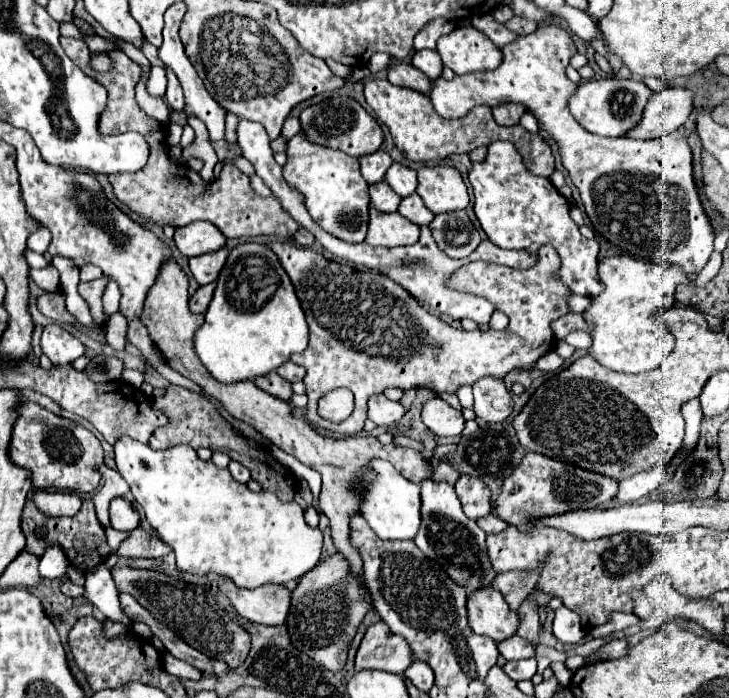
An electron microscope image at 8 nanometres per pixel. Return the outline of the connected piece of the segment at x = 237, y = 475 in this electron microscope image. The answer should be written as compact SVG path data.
M230 461L228 469L230 469L230 473L232 473L232 477L236 481L240 481L240 483L248 483L250 481L250 471L244 465L240 465L238 461Z

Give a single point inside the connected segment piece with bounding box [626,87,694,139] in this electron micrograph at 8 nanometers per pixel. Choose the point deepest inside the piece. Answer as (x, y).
(666, 111)

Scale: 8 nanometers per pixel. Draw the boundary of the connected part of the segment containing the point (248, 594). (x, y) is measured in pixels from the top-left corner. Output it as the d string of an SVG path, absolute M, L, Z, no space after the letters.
M222 581L220 589L226 593L236 613L252 623L282 625L290 607L290 591L284 585L262 585L258 589L240 589L232 581Z

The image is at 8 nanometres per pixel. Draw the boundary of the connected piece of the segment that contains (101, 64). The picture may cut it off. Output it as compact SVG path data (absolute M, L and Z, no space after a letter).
M96 53L96 55L92 55L92 59L90 59L90 67L92 67L94 71L98 71L98 73L106 73L106 71L112 69L112 59L110 59L106 53Z

